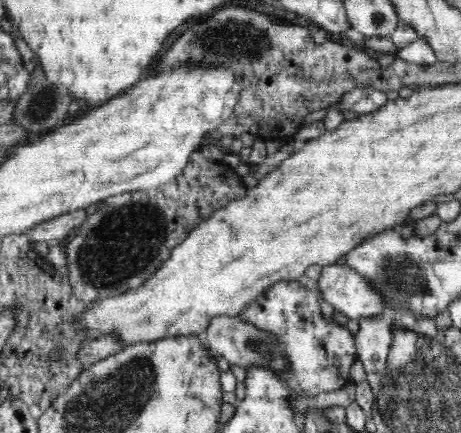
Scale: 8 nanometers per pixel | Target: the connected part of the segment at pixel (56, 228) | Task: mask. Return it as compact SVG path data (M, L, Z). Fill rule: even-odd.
M81 209L64 214L63 216L29 229L26 235L29 240L39 242L44 242L45 240L61 240L68 235L68 232L72 228L80 227L84 223L84 220L88 218L90 211L91 209Z

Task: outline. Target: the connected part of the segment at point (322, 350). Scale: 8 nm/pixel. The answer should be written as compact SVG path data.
M284 281L274 284L270 290L266 290L258 296L255 303L248 306L242 314L238 314L243 320L250 321L259 328L268 329L278 335L280 345L287 350L287 358L294 364L294 376L292 383L296 389L303 392L320 394L320 392L334 392L350 382L350 368L357 359L355 340L348 327L340 325L333 319L327 320L322 315L318 293L311 285L302 286L298 281Z

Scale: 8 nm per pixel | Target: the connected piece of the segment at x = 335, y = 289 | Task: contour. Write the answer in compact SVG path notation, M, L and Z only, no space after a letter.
M336 263L322 267L315 285L324 300L348 320L375 317L385 309L368 282L348 266Z

